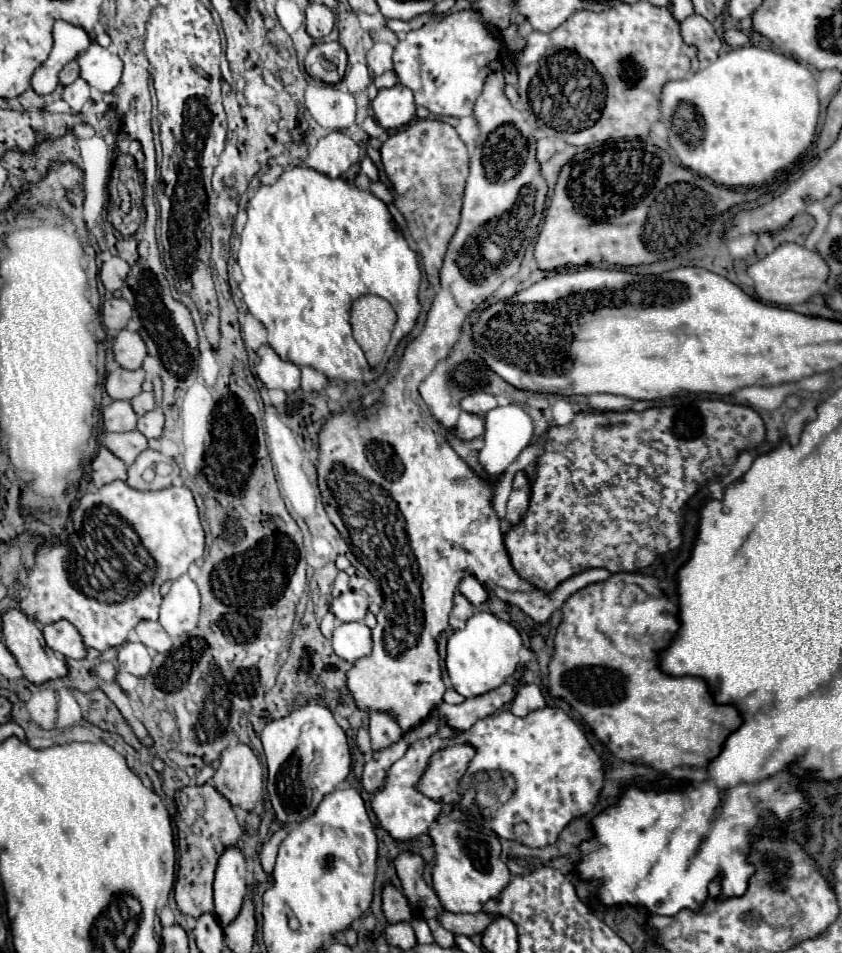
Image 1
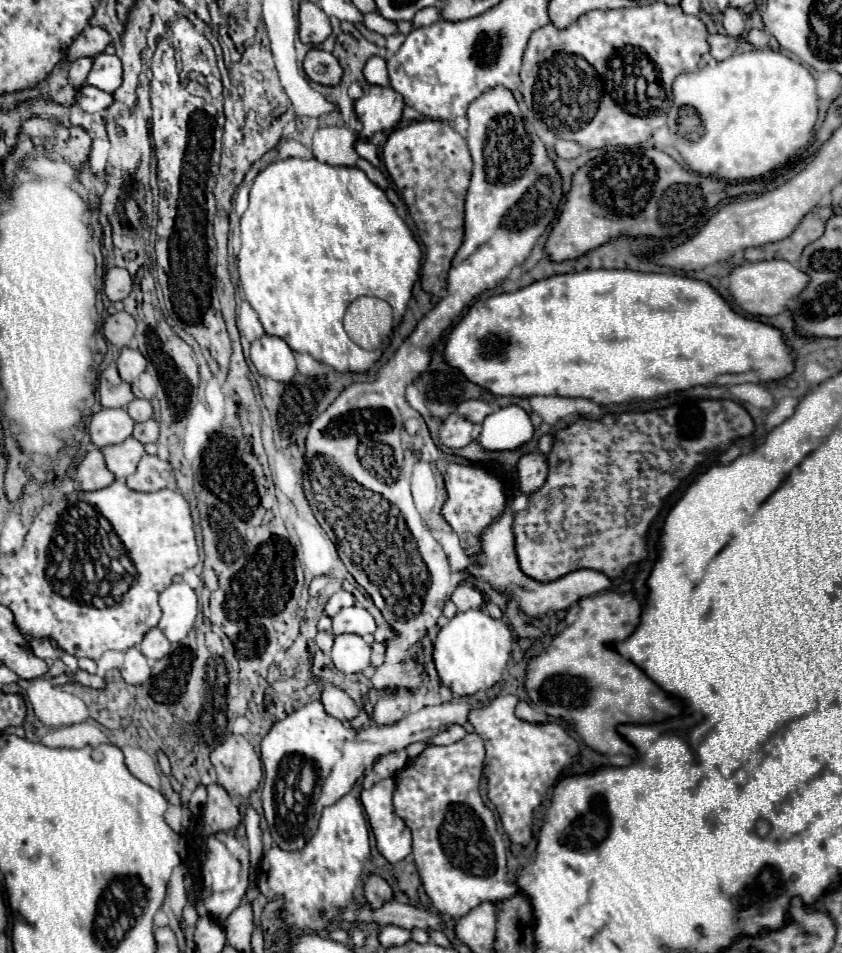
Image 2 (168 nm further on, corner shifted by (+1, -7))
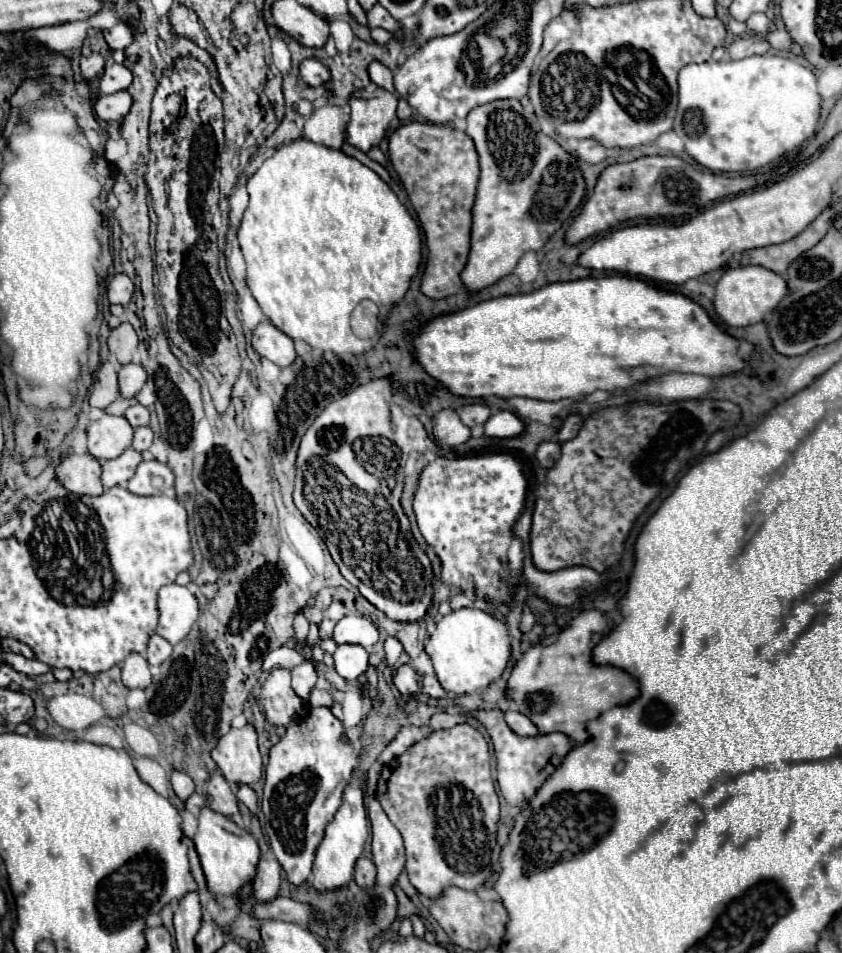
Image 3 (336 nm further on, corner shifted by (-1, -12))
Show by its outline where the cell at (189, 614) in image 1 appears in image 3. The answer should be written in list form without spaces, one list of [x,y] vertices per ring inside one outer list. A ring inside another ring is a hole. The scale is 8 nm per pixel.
[[[164,585],[158,591],[158,627],[156,633],[176,645],[182,641],[198,619],[198,601],[182,585]]]

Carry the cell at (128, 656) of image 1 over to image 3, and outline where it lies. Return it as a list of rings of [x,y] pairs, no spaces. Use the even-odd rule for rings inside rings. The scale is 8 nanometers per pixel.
[[[132,653],[122,663],[122,683],[128,689],[136,689],[136,687],[138,689],[146,689],[152,683],[152,675],[150,675],[150,669],[148,669],[148,661],[142,655]]]

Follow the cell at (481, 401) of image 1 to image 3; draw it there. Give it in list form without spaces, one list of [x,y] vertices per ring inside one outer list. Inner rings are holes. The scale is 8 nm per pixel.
[[[472,403],[472,405],[464,405],[458,409],[458,415],[462,419],[462,423],[466,427],[474,427],[474,425],[480,425],[484,423],[488,417],[490,417],[490,409],[486,405],[478,405],[478,403]]]

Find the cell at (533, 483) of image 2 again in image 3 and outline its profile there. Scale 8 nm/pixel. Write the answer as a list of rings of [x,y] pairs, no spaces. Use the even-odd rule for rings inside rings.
[[[544,441],[544,443],[540,443],[540,447],[538,447],[536,459],[540,461],[542,467],[550,469],[550,467],[558,461],[558,457],[560,457],[560,449],[562,449],[562,445],[560,445],[558,441]]]

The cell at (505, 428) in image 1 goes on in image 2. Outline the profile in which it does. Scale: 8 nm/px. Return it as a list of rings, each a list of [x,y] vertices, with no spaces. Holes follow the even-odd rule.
[[[506,406],[482,422],[480,446],[486,452],[508,452],[528,444],[534,436],[530,416],[520,406]]]

